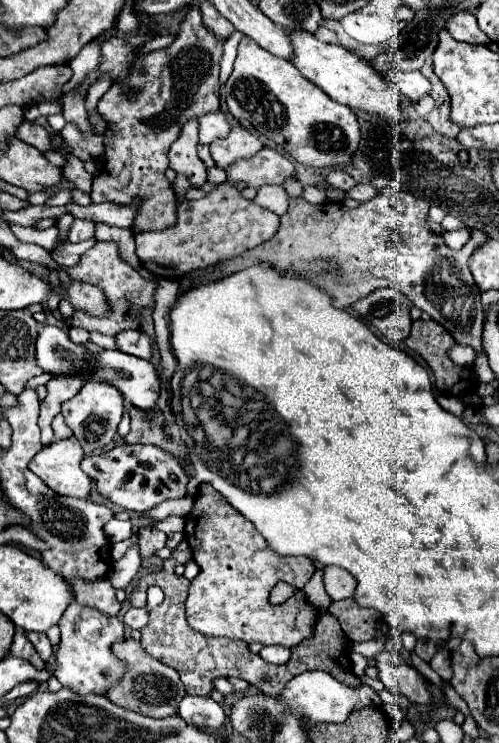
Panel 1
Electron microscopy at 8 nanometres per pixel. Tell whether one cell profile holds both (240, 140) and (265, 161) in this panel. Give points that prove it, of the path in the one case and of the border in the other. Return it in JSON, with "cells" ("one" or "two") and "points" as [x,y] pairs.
{"cells":"two","points":[[225,171],[236,162],[253,158],[256,154],[260,153],[260,150],[265,148]]}

